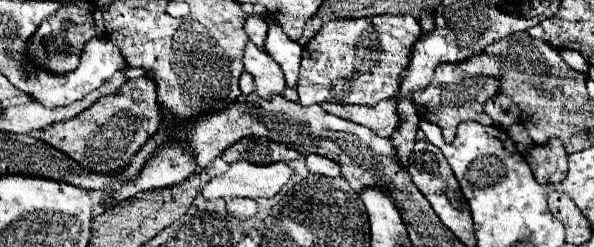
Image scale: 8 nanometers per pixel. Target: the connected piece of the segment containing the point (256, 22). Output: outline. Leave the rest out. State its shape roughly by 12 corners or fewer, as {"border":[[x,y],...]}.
{"border":[[246,18],[248,38],[264,50],[268,24],[262,18]]}

